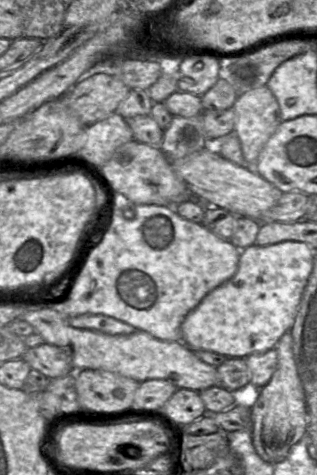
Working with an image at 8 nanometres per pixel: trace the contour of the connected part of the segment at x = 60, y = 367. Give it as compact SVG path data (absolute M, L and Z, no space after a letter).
M43 343L28 348L21 357L31 369L37 370L49 379L55 379L74 373L73 350L68 346L55 346Z

